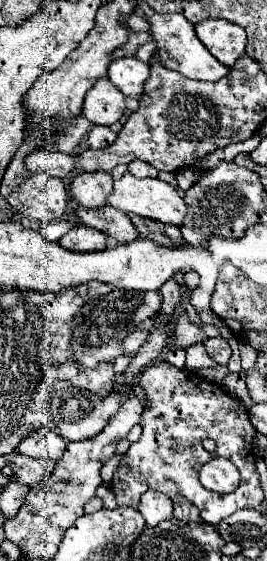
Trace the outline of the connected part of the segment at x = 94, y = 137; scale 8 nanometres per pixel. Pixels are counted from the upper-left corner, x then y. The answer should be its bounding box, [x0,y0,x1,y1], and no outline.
[88,125,116,149]

